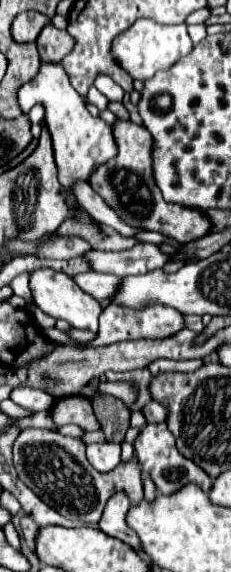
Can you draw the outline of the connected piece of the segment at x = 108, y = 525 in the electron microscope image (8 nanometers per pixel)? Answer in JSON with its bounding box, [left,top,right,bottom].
[99,492,143,554]

